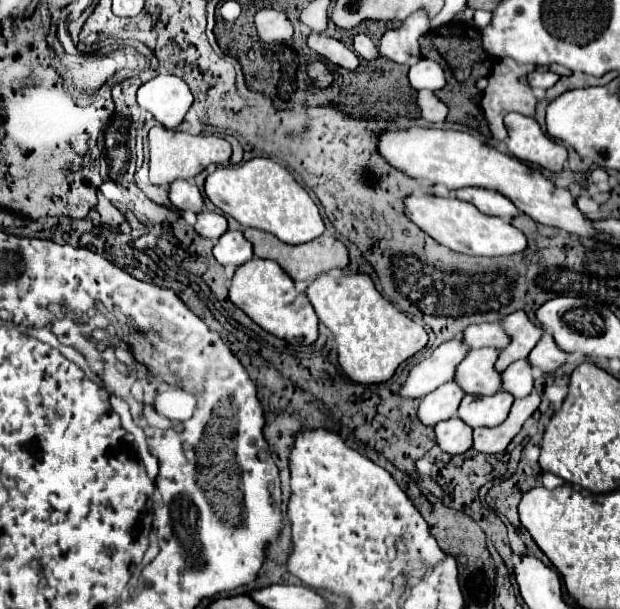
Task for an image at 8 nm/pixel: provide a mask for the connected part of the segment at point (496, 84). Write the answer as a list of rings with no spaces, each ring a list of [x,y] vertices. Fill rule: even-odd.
[[[501,59],[501,61],[495,63],[495,69],[489,75],[489,83],[487,83],[487,89],[485,89],[483,99],[481,99],[481,109],[485,111],[485,117],[489,121],[489,131],[491,131],[493,139],[497,139],[497,141],[507,139],[507,129],[503,125],[503,117],[507,113],[515,111],[515,113],[521,113],[521,115],[535,115],[535,97],[531,93],[531,87],[519,81],[521,77],[525,77],[533,69],[535,69],[533,65],[519,65],[511,59]]]

